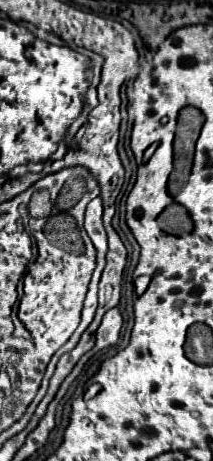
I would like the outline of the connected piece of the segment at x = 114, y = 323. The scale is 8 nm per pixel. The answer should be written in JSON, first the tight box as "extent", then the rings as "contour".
{"extent":[93,307,123,351],"contour":[[[119,307],[109,309],[109,311],[103,315],[103,321],[101,321],[99,329],[97,329],[97,343],[95,343],[95,349],[93,349],[93,351],[101,351],[101,349],[113,345],[113,343],[119,339],[121,325],[123,325],[121,309],[119,309]]]}

